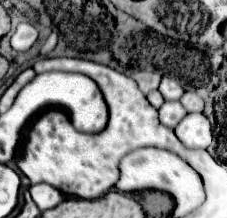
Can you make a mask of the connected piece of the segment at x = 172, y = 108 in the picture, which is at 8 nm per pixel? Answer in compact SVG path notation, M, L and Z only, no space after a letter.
M164 102L160 106L160 122L168 128L176 128L178 122L186 116L188 112L184 110L184 106L180 102Z

